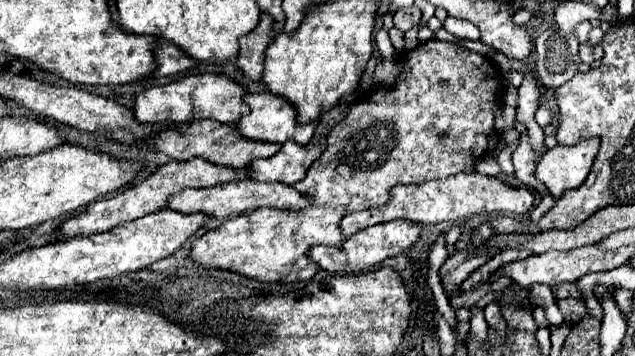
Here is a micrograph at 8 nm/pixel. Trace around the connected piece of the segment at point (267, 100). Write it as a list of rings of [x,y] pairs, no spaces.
[[[262,92],[262,94],[246,94],[246,104],[250,106],[248,114],[242,114],[236,122],[236,132],[248,140],[256,140],[256,142],[270,142],[270,144],[284,144],[288,140],[296,142],[296,144],[308,144],[316,124],[296,124],[296,120],[292,120],[292,108],[288,108],[288,104],[284,104],[284,100],[280,100],[278,96],[272,96],[270,92]]]

